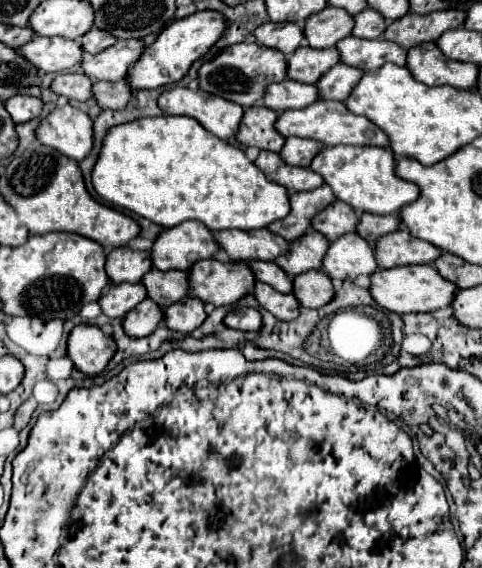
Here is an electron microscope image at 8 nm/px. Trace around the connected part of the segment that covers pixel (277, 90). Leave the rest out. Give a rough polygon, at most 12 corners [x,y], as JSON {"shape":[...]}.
{"shape":[[284,79],[266,89],[264,105],[280,113],[320,99],[316,85]]}

